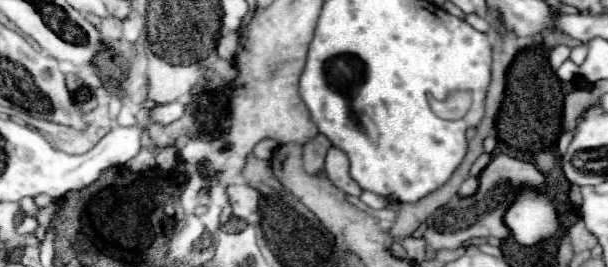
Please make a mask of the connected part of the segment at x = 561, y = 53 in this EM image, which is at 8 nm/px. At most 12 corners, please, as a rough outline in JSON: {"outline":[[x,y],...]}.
{"outline":[[567,45],[551,49],[549,65],[559,65],[569,59],[571,49]]}

